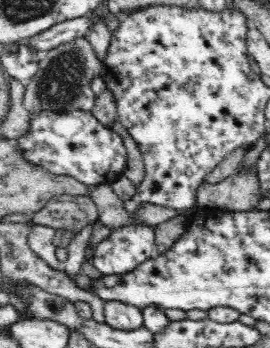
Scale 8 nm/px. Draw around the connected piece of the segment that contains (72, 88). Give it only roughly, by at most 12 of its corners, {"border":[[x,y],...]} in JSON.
{"border":[[87,37],[46,51],[25,83],[30,113],[91,111],[103,66]]}

